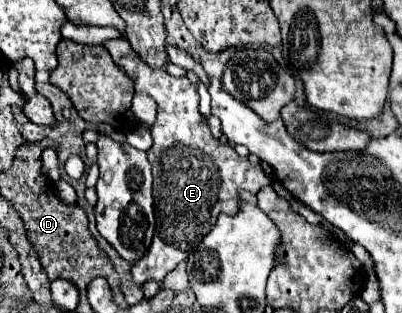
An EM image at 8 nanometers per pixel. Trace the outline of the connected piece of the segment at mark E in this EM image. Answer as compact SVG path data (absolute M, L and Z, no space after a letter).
M106 40L104 48L114 58L114 64L126 72L126 76L134 82L134 90L140 94L146 94L156 100L158 104L158 116L156 122L150 128L152 134L152 146L146 152L148 160L152 164L152 176L154 176L154 212L156 212L156 230L152 238L152 246L148 252L132 266L132 278L138 284L144 284L146 280L162 280L178 262L188 258L188 250L194 250L198 242L212 230L216 218L220 212L224 214L238 214L242 208L240 192L248 190L256 194L262 186L272 184L272 180L264 174L260 164L250 164L248 158L242 158L230 148L228 144L220 144L208 128L206 118L198 112L198 90L196 86L184 76L174 78L166 70L150 70L132 50L132 46L126 40Z

